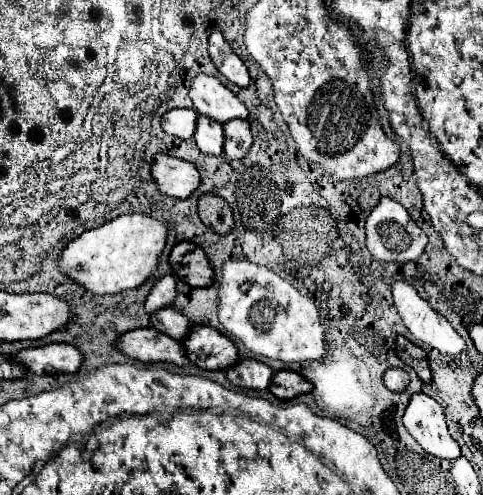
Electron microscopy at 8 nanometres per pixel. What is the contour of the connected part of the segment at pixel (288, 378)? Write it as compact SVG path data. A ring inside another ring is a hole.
M277 371L273 375L273 381L271 381L269 389L277 399L285 401L285 399L293 399L301 393L311 393L313 385L295 371Z

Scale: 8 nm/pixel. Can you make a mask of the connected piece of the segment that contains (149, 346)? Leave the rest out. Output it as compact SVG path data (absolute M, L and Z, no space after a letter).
M155 327L129 331L127 335L123 335L123 339L119 339L119 351L143 363L155 363L155 361L167 361L175 365L189 363L183 343L171 339L165 333L159 333Z

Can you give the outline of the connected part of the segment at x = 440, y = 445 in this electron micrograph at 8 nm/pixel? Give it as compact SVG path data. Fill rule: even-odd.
M415 393L405 409L403 425L409 435L431 455L455 461L461 451L445 425L443 407L425 393Z

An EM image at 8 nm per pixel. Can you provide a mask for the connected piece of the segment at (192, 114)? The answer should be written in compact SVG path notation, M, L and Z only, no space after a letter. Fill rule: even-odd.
M171 109L163 115L161 127L165 133L179 137L179 139L191 139L197 129L197 111L195 109Z

